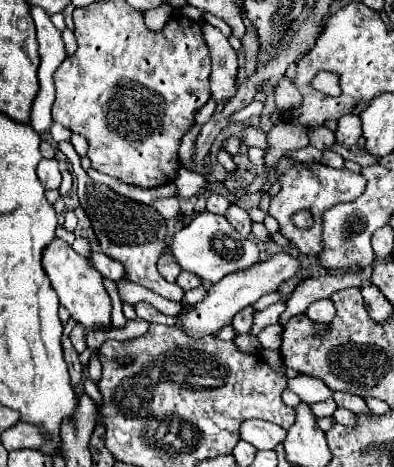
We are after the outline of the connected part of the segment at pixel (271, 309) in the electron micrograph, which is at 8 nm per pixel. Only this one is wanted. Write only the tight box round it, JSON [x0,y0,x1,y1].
[250,302,286,336]

